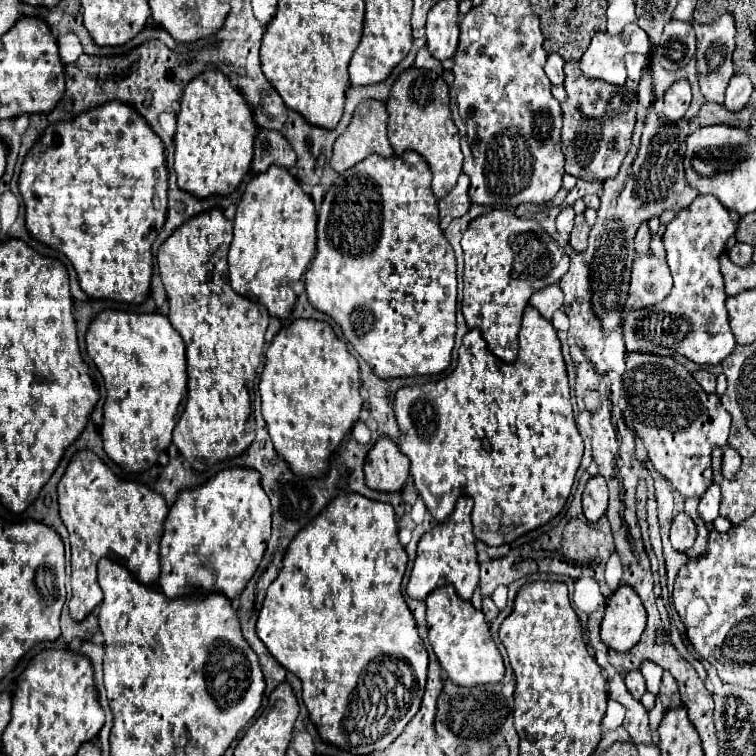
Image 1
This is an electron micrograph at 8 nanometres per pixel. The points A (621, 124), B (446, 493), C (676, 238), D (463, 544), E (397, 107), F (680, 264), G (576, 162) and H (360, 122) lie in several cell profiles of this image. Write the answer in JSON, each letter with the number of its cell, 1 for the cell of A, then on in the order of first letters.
{"A":1,"B":2,"C":3,"D":4,"E":5,"F":3,"G":1,"H":6}

